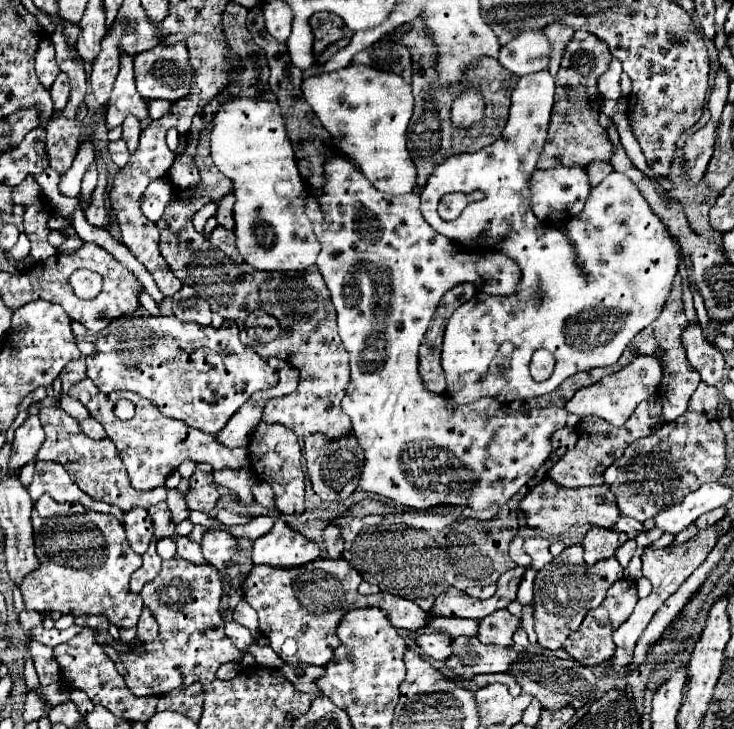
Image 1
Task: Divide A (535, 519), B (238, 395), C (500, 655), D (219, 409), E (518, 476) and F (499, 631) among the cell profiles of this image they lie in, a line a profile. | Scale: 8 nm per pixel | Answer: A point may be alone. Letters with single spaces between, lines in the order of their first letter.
A
B D
C
E
F

